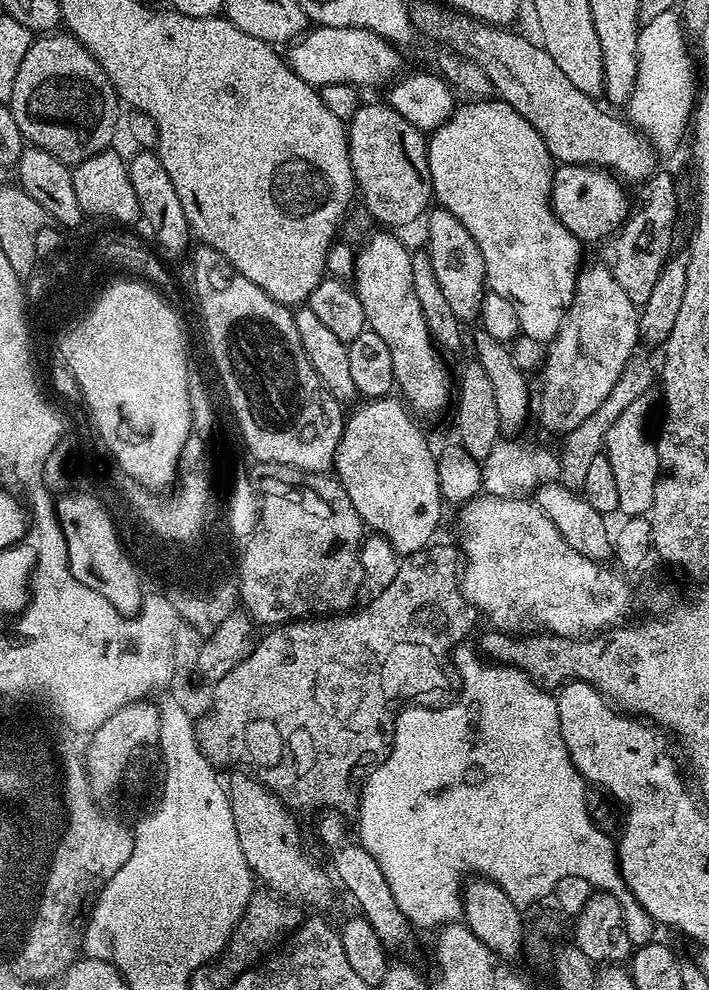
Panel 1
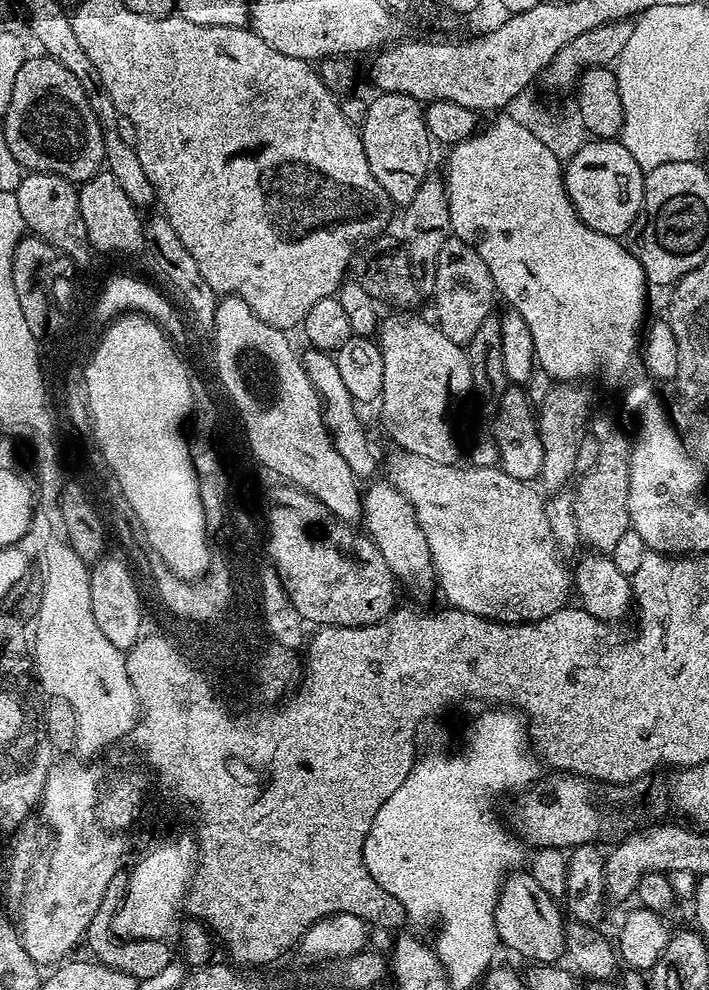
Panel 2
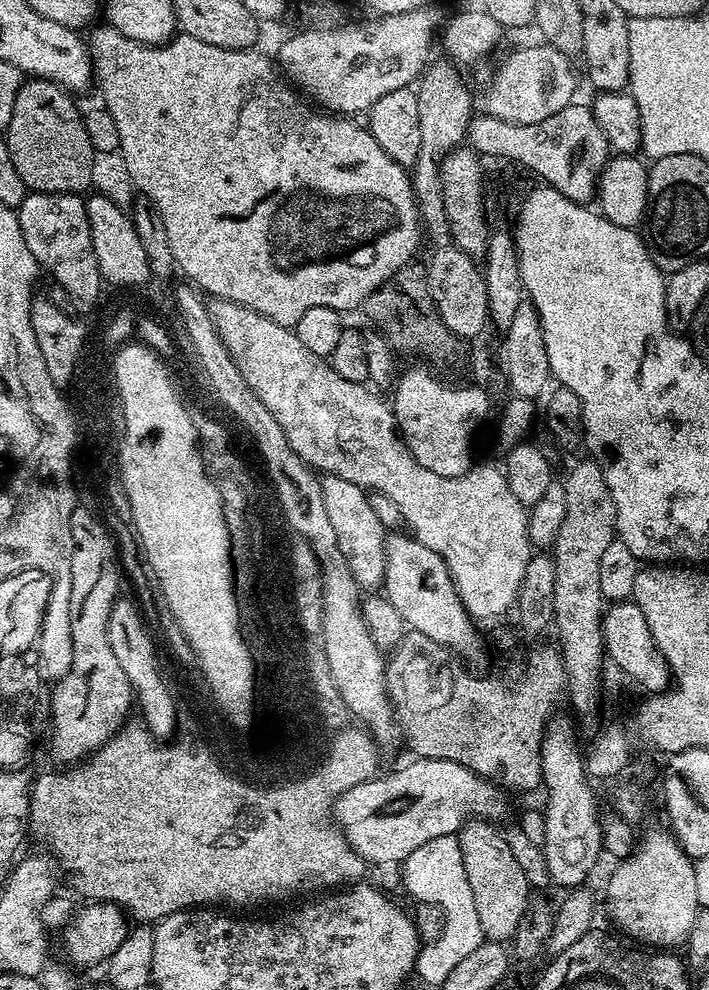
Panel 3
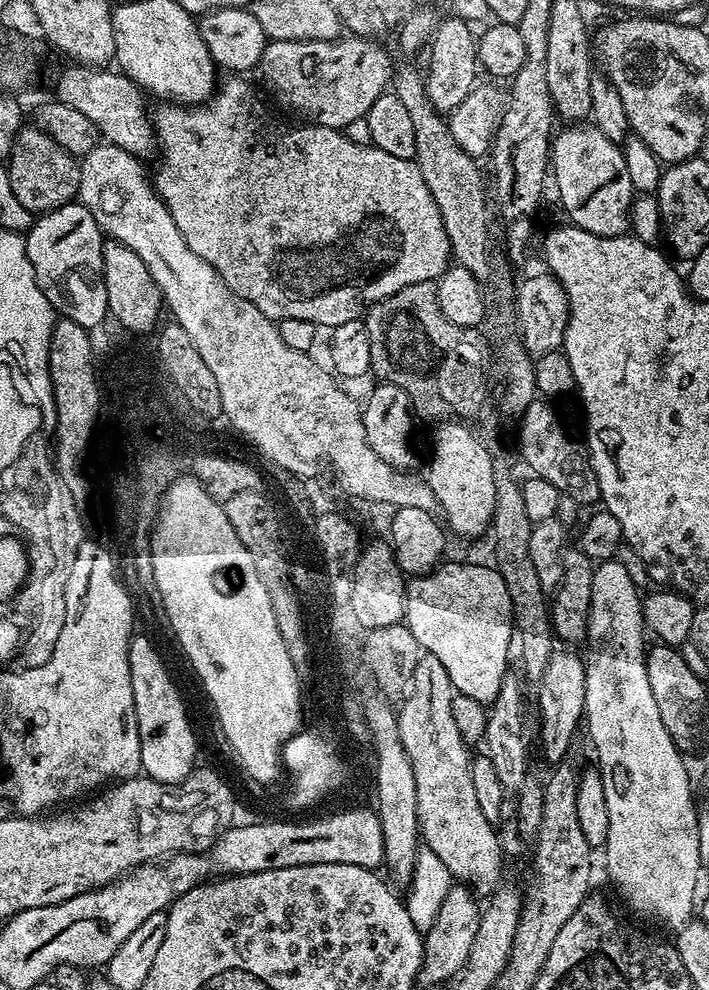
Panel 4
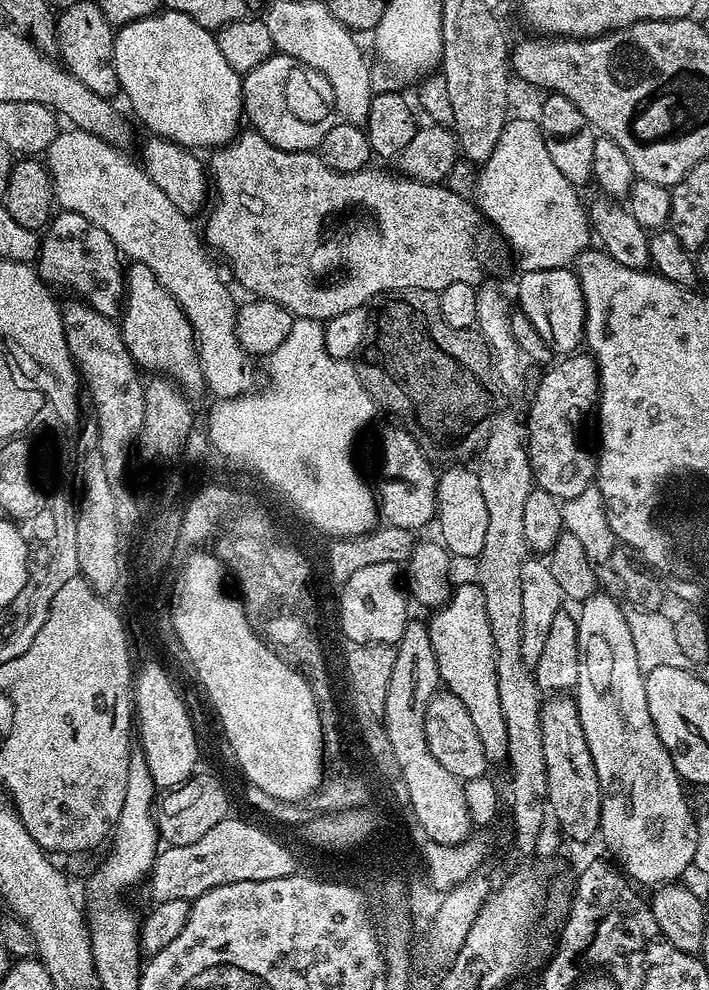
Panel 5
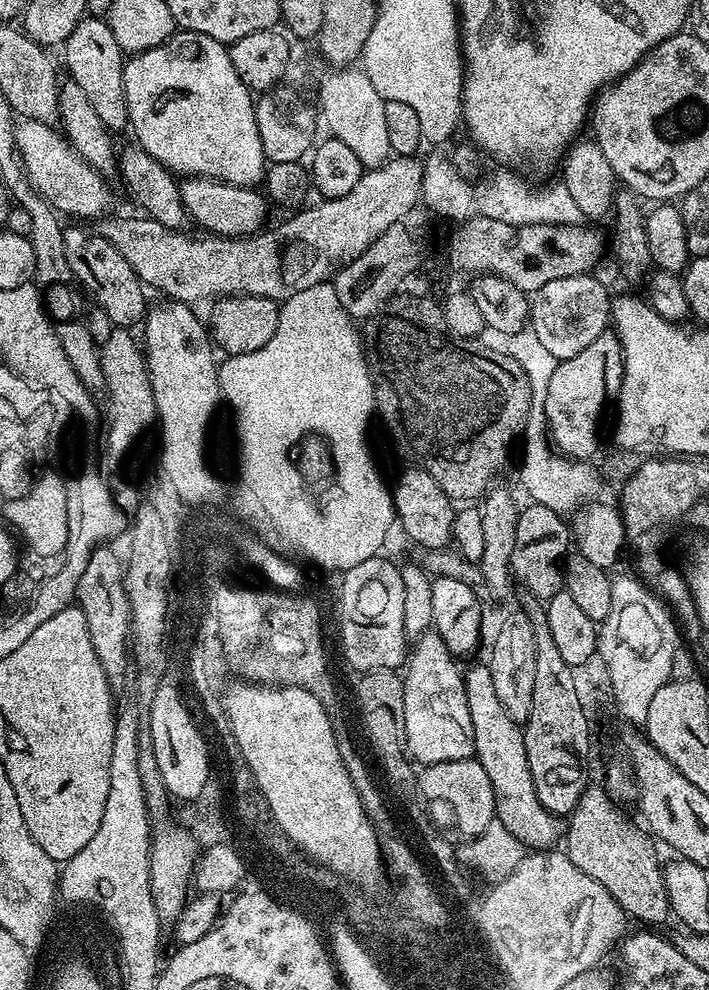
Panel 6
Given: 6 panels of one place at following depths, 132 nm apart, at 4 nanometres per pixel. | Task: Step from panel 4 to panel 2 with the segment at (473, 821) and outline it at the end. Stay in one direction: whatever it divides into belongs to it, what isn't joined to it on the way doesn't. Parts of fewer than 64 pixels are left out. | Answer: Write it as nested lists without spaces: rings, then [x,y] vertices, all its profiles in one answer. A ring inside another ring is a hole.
[[[512,870],[504,877],[500,893],[496,899],[494,922],[496,939],[512,952],[525,956],[528,962],[537,964],[556,964],[559,956],[565,955],[564,925],[565,917],[558,905],[557,897],[542,890],[528,870]]]

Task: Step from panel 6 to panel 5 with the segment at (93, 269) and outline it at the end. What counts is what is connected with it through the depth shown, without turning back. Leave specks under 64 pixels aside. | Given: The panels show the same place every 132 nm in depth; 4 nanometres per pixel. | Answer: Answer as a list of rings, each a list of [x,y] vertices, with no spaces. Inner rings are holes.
[[[57,211],[40,242],[38,271],[40,279],[56,284],[69,284],[81,301],[98,314],[116,318],[121,315],[124,295],[125,269],[120,268],[122,253],[114,246],[110,234],[82,214]]]

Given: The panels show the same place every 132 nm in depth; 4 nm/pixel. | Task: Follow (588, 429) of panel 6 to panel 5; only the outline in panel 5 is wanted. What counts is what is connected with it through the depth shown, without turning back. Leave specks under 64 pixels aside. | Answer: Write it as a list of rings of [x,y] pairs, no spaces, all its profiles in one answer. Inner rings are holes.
[[[568,354],[561,362],[553,363],[550,370],[536,384],[536,393],[532,396],[532,405],[526,408],[526,423],[528,425],[528,453],[532,467],[532,479],[535,487],[554,494],[563,502],[578,498],[582,490],[593,487],[596,480],[597,457],[588,453],[586,445],[580,441],[580,427],[588,416],[588,411],[597,407],[600,398],[600,371],[591,355]]]

